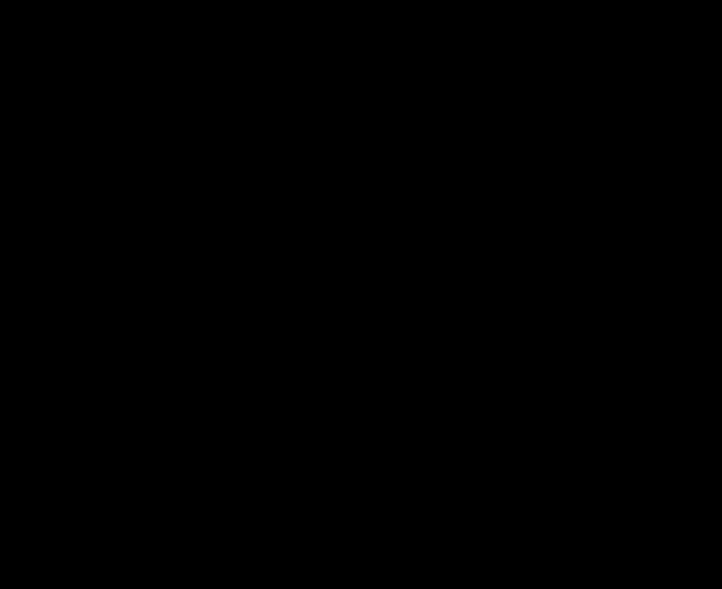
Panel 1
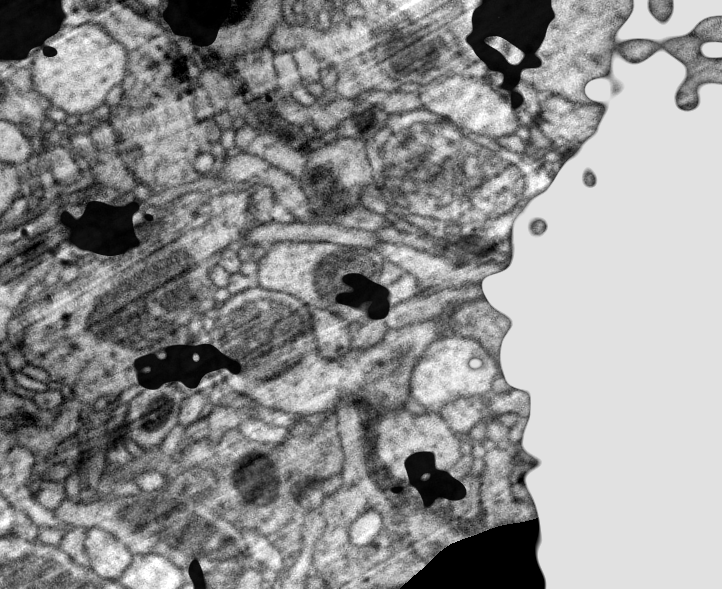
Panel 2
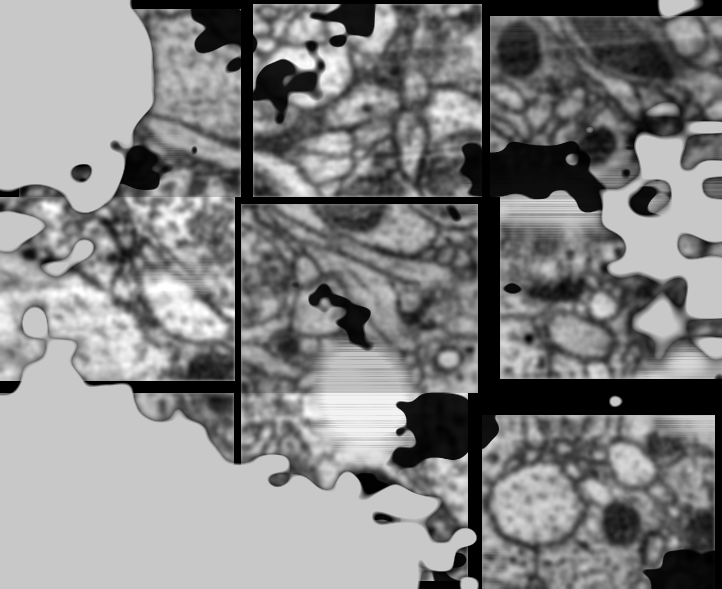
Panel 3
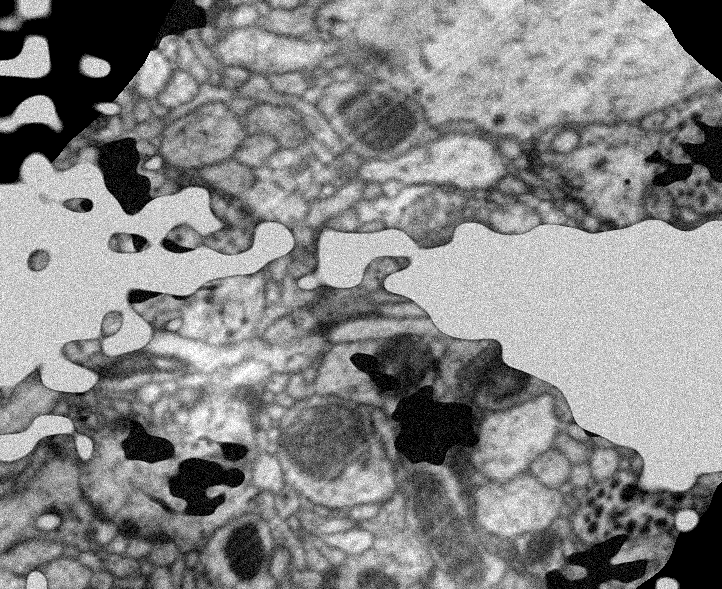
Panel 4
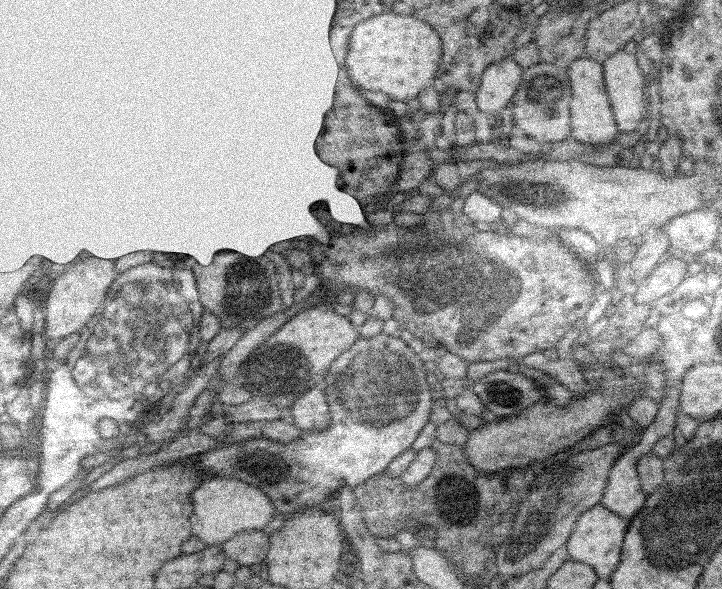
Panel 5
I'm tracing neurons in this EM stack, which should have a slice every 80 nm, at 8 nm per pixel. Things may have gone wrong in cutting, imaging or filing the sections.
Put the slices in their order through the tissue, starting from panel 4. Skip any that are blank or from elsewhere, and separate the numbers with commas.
4, 3, 2, 5

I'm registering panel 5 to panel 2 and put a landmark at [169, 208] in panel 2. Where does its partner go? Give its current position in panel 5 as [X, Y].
[393, 223]

